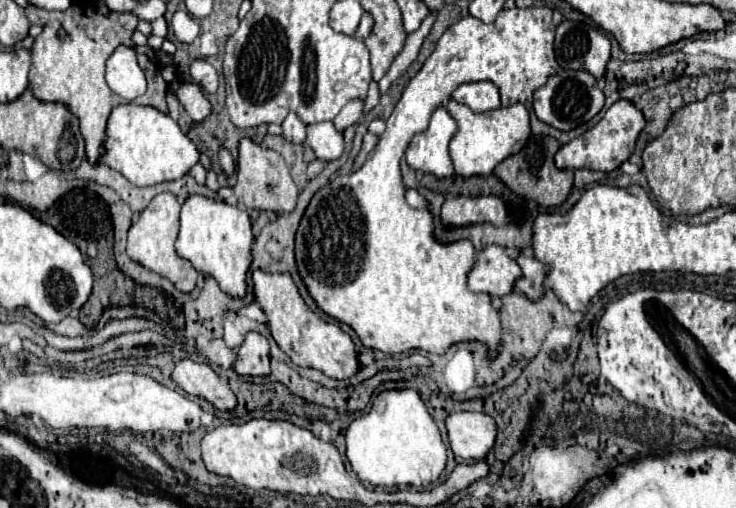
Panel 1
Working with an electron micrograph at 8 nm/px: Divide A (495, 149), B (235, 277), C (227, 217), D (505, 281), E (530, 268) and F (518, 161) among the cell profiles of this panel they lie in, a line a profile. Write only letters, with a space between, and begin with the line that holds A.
A
B C
D
E
F

